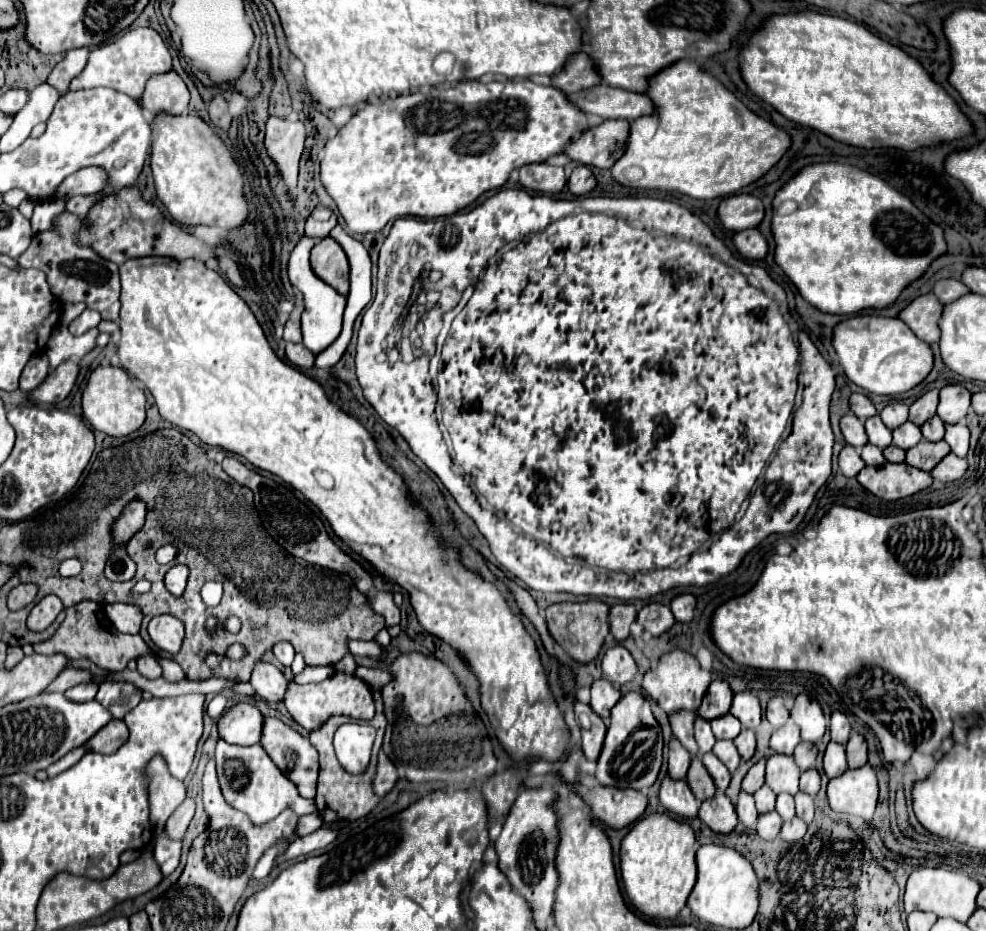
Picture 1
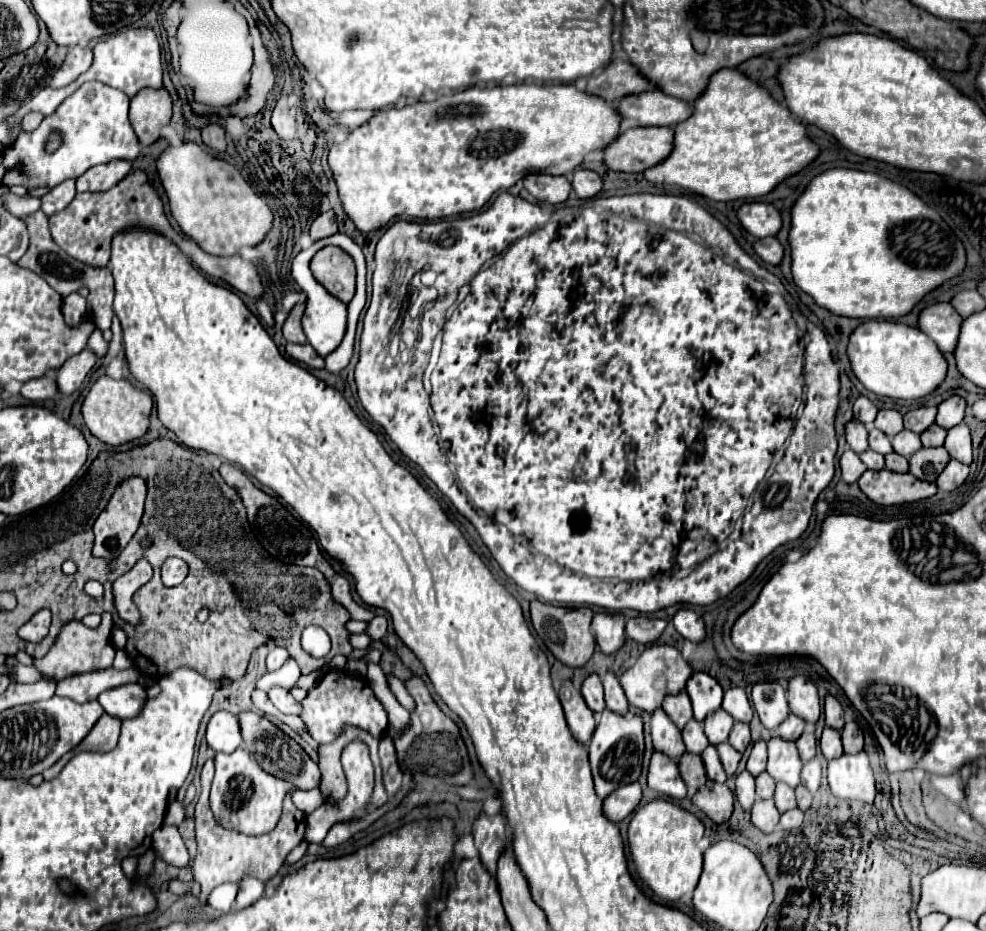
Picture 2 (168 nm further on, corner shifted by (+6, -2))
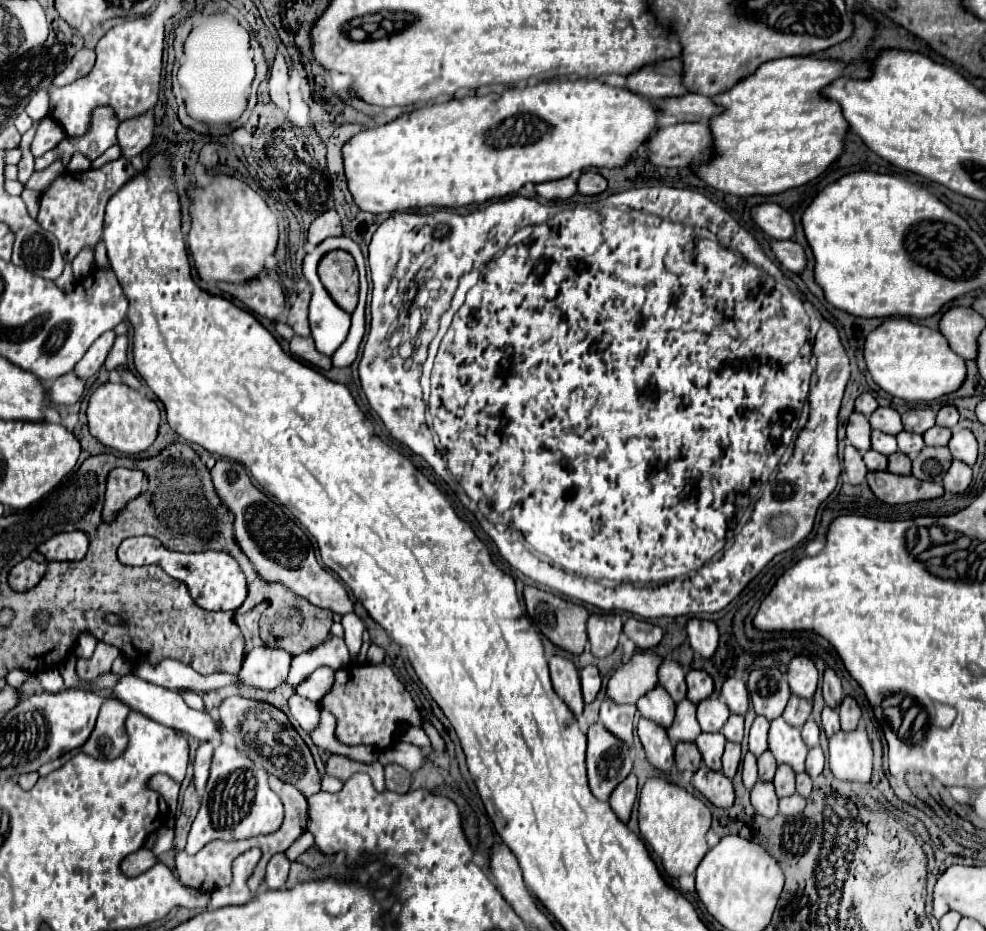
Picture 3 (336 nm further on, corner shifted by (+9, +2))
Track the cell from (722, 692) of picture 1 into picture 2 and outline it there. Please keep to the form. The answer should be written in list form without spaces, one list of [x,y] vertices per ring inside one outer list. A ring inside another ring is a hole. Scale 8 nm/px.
[[[694,672],[688,678],[686,692],[688,692],[690,700],[692,700],[694,718],[698,722],[702,722],[708,714],[718,710],[720,704],[722,704],[722,688],[720,688],[720,684],[712,676],[708,676],[704,672]]]

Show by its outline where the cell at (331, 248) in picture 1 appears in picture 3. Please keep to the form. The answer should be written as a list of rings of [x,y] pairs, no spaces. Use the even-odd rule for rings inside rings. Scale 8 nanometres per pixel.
[[[343,250],[327,252],[317,266],[317,274],[331,294],[331,298],[347,312],[355,310],[357,306],[357,292],[359,292],[359,278],[355,270],[355,260],[351,254]]]

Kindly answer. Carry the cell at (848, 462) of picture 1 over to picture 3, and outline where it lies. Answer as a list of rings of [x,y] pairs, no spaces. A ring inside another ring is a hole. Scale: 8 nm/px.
[[[851,444],[845,446],[845,454],[843,454],[843,464],[845,464],[845,474],[849,484],[861,484],[865,480],[867,474],[867,466],[859,454],[859,450],[855,450]]]

